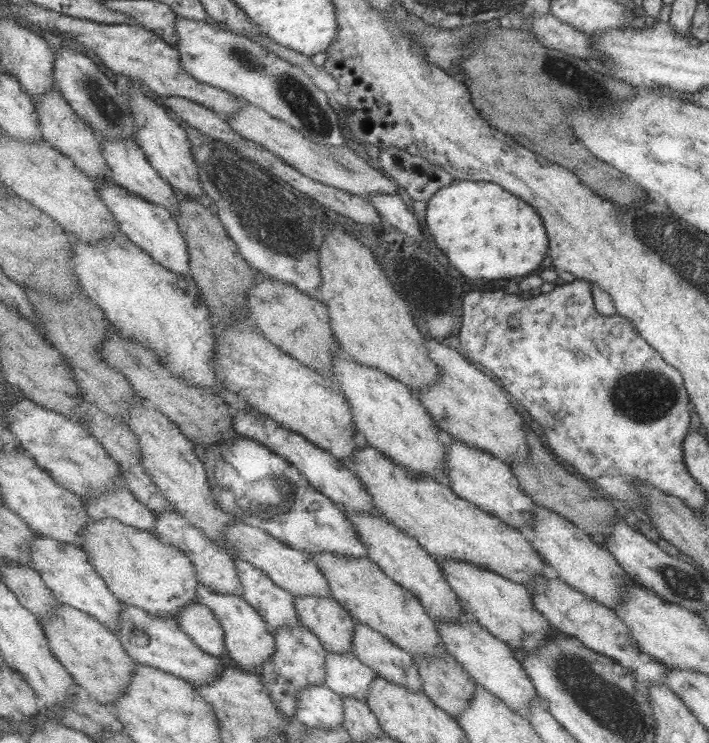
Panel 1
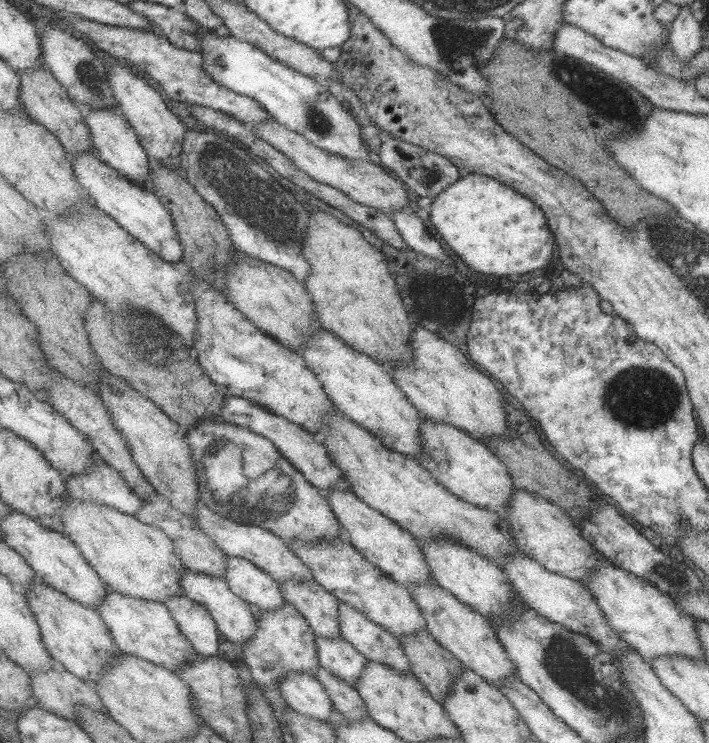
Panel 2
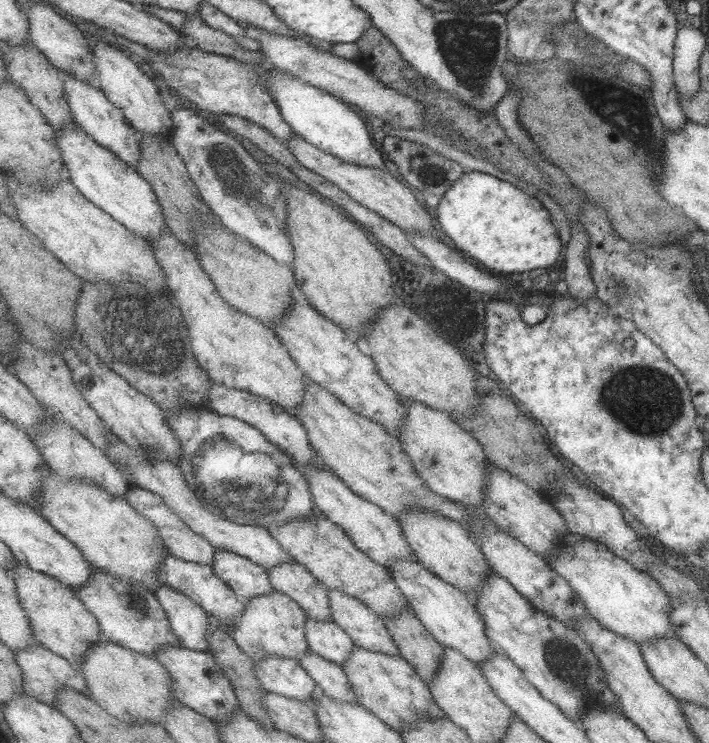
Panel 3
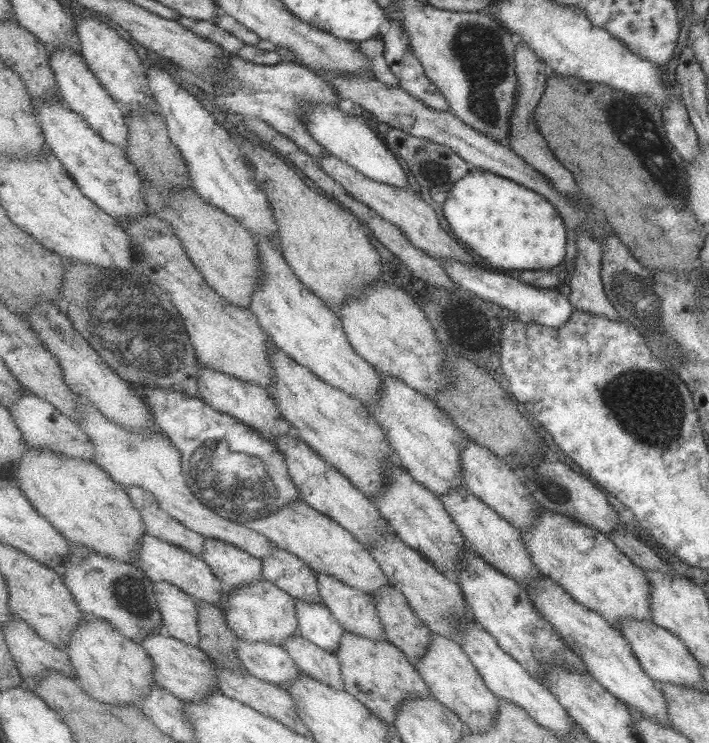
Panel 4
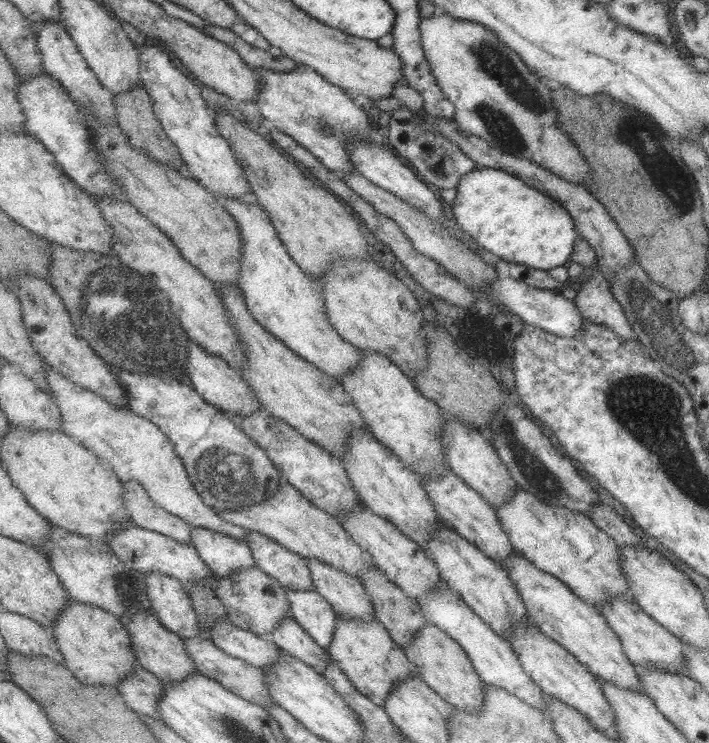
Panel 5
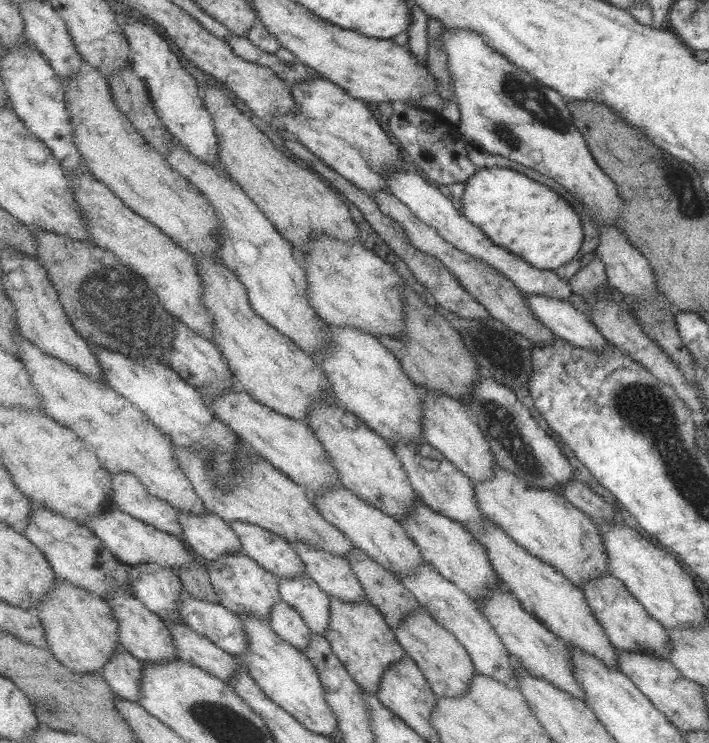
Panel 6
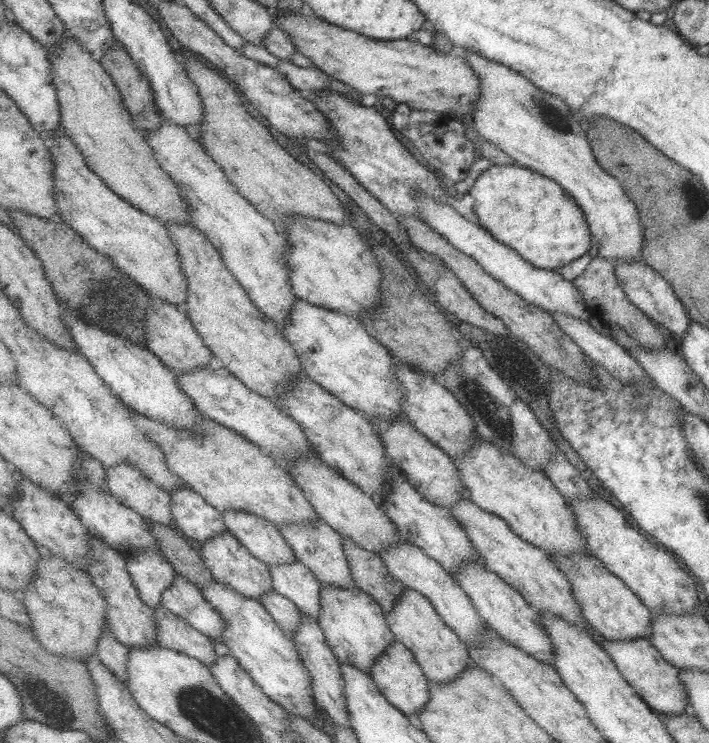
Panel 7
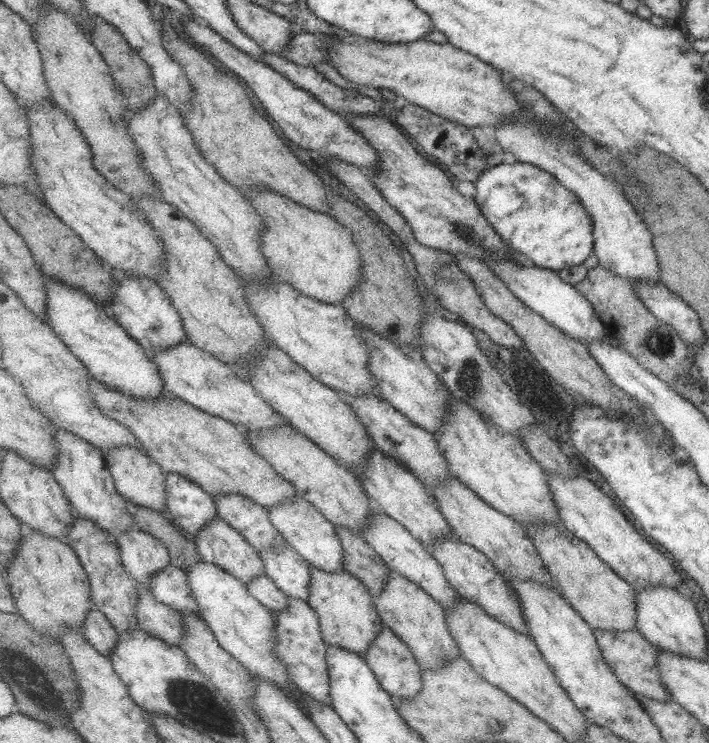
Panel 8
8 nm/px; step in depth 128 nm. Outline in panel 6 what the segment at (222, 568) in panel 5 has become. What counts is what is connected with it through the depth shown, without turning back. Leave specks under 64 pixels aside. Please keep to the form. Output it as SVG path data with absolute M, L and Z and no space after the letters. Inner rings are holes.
M209 511L208 514L190 514L180 512L184 530L183 538L188 546L197 554L197 557L205 563L231 555L233 551L243 551L242 540L235 529L221 516Z

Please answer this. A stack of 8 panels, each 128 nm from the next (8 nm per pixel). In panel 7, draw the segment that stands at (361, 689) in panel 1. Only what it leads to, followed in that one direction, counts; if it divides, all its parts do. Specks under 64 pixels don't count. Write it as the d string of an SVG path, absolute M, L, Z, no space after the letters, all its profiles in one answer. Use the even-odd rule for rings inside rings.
M299 560L295 563L273 565L274 588L290 598L302 613L319 620L323 608L322 582L311 568Z

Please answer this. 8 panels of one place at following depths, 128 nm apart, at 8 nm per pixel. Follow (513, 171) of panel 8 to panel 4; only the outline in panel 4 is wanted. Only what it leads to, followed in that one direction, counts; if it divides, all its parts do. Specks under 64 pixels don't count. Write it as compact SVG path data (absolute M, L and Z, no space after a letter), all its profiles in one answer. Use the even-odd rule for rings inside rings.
M472 168L448 190L440 212L455 238L479 260L495 268L515 271L551 269L565 256L565 225L557 209L539 193L483 169Z

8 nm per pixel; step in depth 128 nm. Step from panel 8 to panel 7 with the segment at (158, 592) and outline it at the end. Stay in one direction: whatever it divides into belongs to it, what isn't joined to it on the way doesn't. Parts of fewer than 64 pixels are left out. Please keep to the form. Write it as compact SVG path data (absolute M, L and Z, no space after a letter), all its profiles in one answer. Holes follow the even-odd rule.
M175 575L175 582L171 583L171 587L163 595L162 605L189 621L209 638L225 642L223 631L227 622L207 600L202 590L183 575Z

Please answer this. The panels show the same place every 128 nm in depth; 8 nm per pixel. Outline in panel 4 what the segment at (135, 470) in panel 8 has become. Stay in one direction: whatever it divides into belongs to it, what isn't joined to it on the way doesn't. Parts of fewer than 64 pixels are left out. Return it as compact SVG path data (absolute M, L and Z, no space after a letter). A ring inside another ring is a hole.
M126 486L126 491L130 493L134 506L142 513L147 534L202 556L207 544L206 536L187 528L187 525L170 516L150 490L141 486Z

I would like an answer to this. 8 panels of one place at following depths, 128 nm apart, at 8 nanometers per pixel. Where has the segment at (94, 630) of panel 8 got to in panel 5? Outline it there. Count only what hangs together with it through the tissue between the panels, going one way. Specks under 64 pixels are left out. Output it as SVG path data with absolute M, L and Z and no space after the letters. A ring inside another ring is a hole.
M138 664L135 671L119 683L118 689L135 712L163 720L159 701L163 697L165 683L143 665Z

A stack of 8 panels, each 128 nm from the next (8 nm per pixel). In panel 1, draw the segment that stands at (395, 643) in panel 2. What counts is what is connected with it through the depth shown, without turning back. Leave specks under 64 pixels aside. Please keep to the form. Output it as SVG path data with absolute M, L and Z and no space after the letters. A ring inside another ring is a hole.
M357 621L354 642L356 655L363 663L370 665L378 677L403 685L411 691L424 690L415 657L382 632Z

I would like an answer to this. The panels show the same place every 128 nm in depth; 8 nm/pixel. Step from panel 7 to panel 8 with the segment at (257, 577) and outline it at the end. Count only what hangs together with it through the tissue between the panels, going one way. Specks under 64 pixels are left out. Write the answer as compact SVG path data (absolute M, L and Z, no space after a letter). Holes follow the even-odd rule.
M215 516L215 519L211 520L207 527L192 538L197 543L203 561L218 564L223 570L239 577L239 580L242 580L247 586L255 577L267 573L266 564L260 552L251 545L242 532L239 532L239 529L233 528L219 516Z

